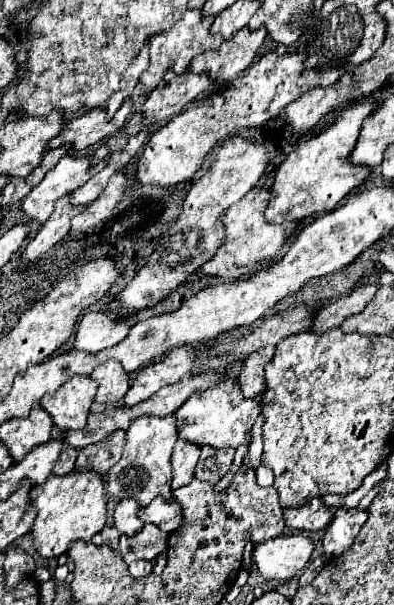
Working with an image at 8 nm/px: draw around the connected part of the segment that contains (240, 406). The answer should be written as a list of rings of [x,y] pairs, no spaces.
[[[225,375],[215,387],[193,393],[175,413],[179,437],[195,443],[199,447],[239,447],[251,443],[251,429],[261,413],[261,403],[255,399],[245,399],[241,385],[231,375]]]

